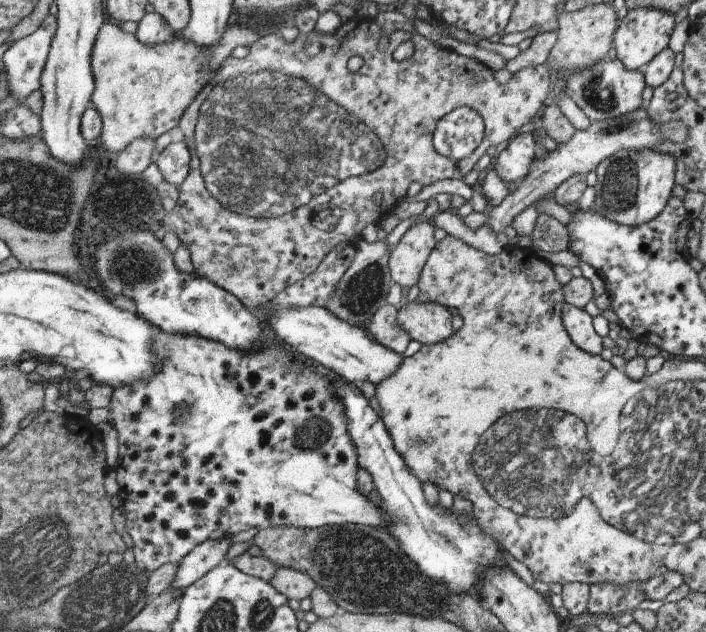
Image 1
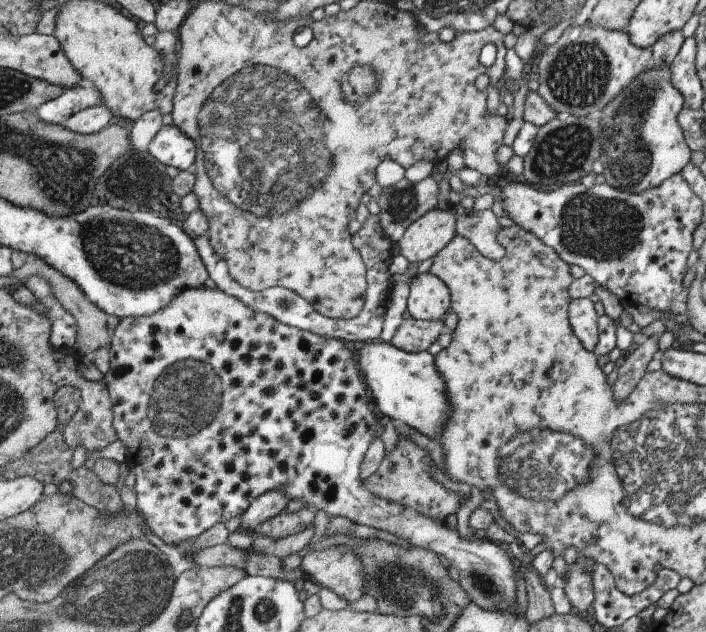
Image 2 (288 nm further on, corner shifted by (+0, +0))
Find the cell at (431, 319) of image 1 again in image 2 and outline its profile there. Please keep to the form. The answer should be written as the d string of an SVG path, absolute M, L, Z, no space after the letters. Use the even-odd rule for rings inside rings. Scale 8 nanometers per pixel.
M419 274L411 282L409 314L415 320L443 322L453 310L451 288L435 274Z

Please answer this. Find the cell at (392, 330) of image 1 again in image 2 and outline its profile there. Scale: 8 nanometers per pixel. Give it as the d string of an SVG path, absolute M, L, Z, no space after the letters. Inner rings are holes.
M403 320L399 330L393 336L393 346L411 354L427 352L431 344L439 340L441 334L445 334L445 322L435 322L435 320Z

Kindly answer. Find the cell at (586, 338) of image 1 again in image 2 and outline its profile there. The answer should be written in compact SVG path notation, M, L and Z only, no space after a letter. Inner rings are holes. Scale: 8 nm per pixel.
M589 298L571 300L567 314L569 314L569 328L573 328L575 336L579 338L579 344L583 344L583 348L593 352L597 344L597 314L593 310L591 300Z

